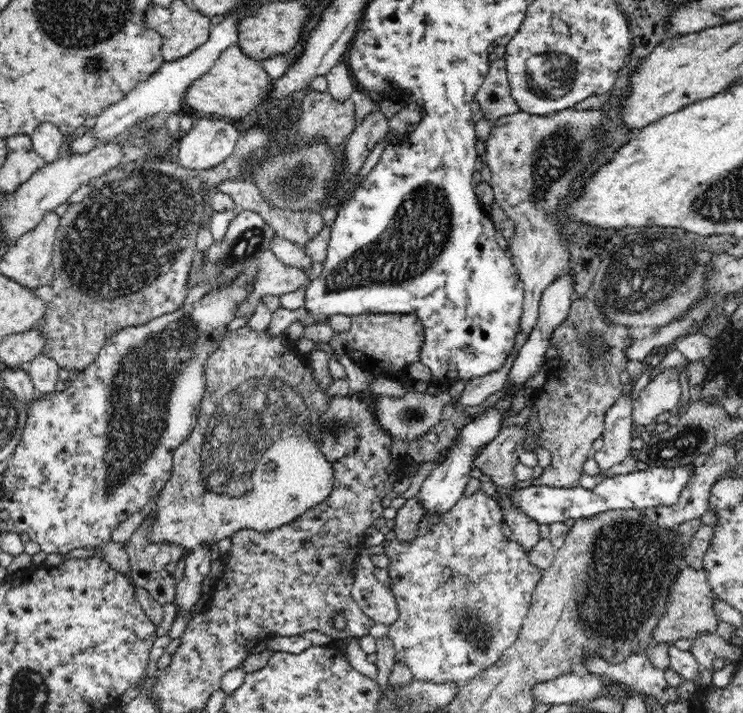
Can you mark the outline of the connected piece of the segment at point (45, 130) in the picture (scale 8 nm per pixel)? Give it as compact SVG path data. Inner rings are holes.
M49 122L39 124L30 137L35 152L47 164L62 157L63 148L68 140L56 125Z

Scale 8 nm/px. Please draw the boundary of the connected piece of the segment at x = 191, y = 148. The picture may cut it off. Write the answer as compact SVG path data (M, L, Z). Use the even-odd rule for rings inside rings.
M203 117L176 139L171 158L190 170L219 166L229 158L239 141L240 132L222 119Z

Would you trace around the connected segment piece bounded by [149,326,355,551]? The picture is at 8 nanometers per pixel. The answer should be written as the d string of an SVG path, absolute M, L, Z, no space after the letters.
M249 326L237 329L229 329L223 336L220 346L208 358L206 366L207 388L199 410L198 422L189 438L184 441L173 454L173 467L169 479L162 488L162 495L156 502L155 523L149 532L149 539L154 542L169 542L170 544L179 544L187 551L198 547L213 546L223 538L232 536L236 531L250 529L267 533L276 527L284 526L293 520L300 518L305 512L324 504L326 498L334 492L335 476L329 460L321 452L321 435L320 435L320 416L324 416L324 411L328 410L332 400L336 398L350 398L355 395L352 392L349 381L346 377L339 380L333 380L333 384L326 389L316 383L314 369L310 366L309 356L304 356L296 349L296 342L284 342L282 346L266 346L262 344L258 348L258 330Z

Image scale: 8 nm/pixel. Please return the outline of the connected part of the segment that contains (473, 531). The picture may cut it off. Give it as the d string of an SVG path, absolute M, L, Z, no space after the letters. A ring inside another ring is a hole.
M482 490L472 494L470 498L463 496L456 506L443 514L443 517L426 517L423 516L418 525L417 535L411 543L404 543L398 539L387 542L385 554L390 557L390 567L387 570L392 578L393 586L391 591L395 596L399 616L394 624L390 625L389 638L392 639L395 648L395 660L400 665L406 665L412 673L414 681L430 681L430 683L456 683L463 684L478 676L489 666L495 665L504 651L514 644L518 639L518 634L526 618L528 609L531 605L532 593L536 588L537 582L541 577L540 570L528 560L527 551L521 544L516 541L506 541L502 533L502 524L505 523L503 512L495 498L488 498Z

